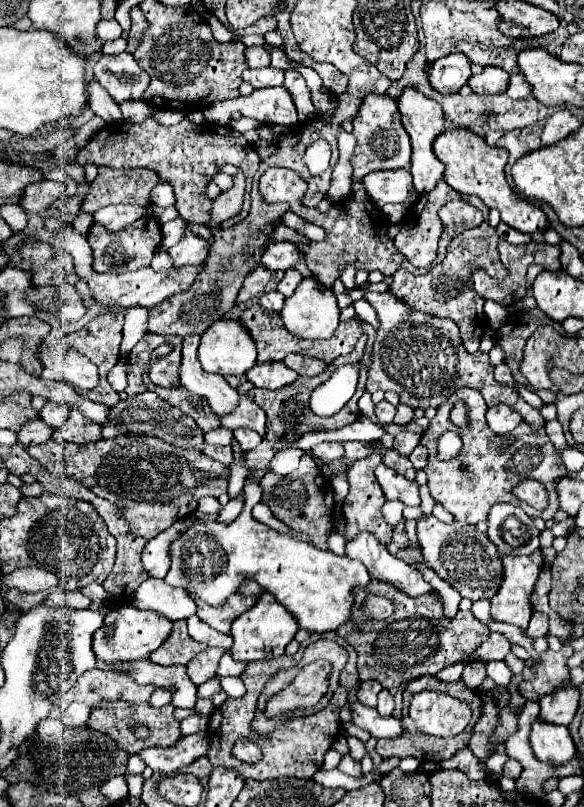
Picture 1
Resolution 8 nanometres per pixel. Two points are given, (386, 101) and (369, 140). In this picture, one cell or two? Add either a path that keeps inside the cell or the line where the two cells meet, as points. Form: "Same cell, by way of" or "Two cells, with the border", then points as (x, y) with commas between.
Same cell, by way of (376, 119)

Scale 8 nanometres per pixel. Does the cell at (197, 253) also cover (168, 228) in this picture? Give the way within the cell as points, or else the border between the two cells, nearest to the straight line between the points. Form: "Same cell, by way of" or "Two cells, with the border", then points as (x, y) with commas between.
Two cells, with the border (168, 249), (172, 248), (175, 244), (177, 244), (177, 242), (179, 242), (179, 240), (181, 240), (181, 238), (183, 238), (187, 226)

